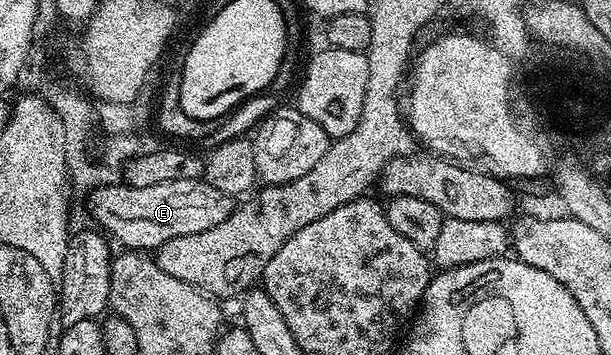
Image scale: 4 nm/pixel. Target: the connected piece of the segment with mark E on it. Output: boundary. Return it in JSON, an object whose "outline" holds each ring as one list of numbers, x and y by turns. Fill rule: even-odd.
{"outline":[[169,179,169,183,154,187,118,184,106,183,92,189,89,210,94,224,108,238,116,237,127,251,154,251,169,239,177,239,177,235,209,231,209,227,225,223,237,204,234,196,217,190,204,179]]}

